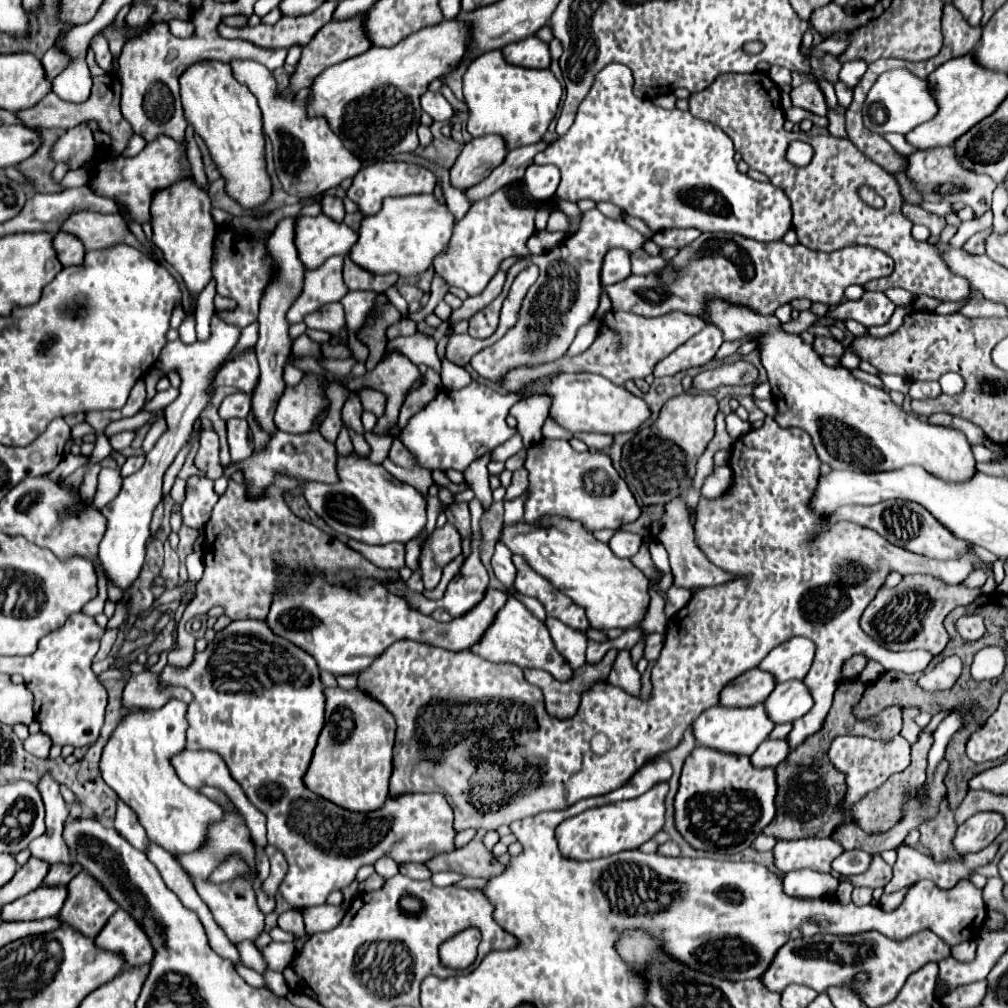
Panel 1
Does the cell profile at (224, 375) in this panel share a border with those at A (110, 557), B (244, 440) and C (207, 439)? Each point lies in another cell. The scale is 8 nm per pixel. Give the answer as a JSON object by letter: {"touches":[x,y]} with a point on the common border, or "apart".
{"A":{"touches":[215,374]},"B":"apart","C":"apart"}

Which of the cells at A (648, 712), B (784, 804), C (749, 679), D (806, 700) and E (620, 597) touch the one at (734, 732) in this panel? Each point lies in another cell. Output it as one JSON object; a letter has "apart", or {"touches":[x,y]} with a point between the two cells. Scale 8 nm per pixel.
{"A":{"touches":[701,713]},"B":"apart","C":{"touches":[740,707]},"D":{"touches":[768,715]},"E":"apart"}

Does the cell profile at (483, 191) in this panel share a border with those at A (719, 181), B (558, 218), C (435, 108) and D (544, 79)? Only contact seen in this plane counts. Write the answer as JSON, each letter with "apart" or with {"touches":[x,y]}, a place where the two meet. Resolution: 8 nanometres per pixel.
{"A":{"touches":[539,152]},"B":"apart","C":"apart","D":{"touches":[525,145]}}

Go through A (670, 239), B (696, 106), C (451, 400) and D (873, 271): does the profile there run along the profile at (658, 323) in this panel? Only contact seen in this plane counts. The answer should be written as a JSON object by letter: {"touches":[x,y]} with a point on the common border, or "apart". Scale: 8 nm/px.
{"A":"apart","B":"apart","C":{"touches":[510,391]},"D":{"touches":[657,315]}}

